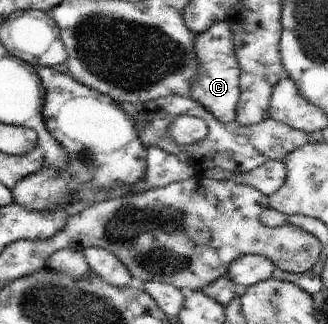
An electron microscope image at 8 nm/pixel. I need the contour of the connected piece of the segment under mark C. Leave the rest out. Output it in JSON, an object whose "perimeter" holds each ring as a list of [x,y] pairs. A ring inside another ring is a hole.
{"perimeter":[[[227,21],[213,24],[209,29],[197,35],[195,40],[196,56],[200,63],[199,73],[191,84],[190,98],[214,115],[221,123],[236,120],[236,109],[241,90],[239,76],[241,70],[234,48],[232,27]],[[193,85],[193,86],[192,86]]]}

